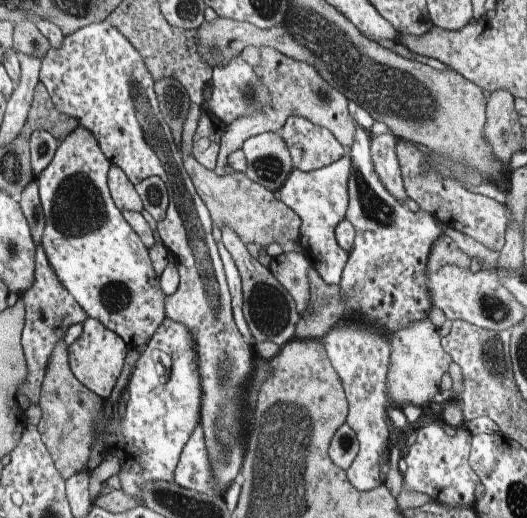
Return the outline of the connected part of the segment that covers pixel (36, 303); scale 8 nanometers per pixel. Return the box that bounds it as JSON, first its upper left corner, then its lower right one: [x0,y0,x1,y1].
[18,245,89,405]

